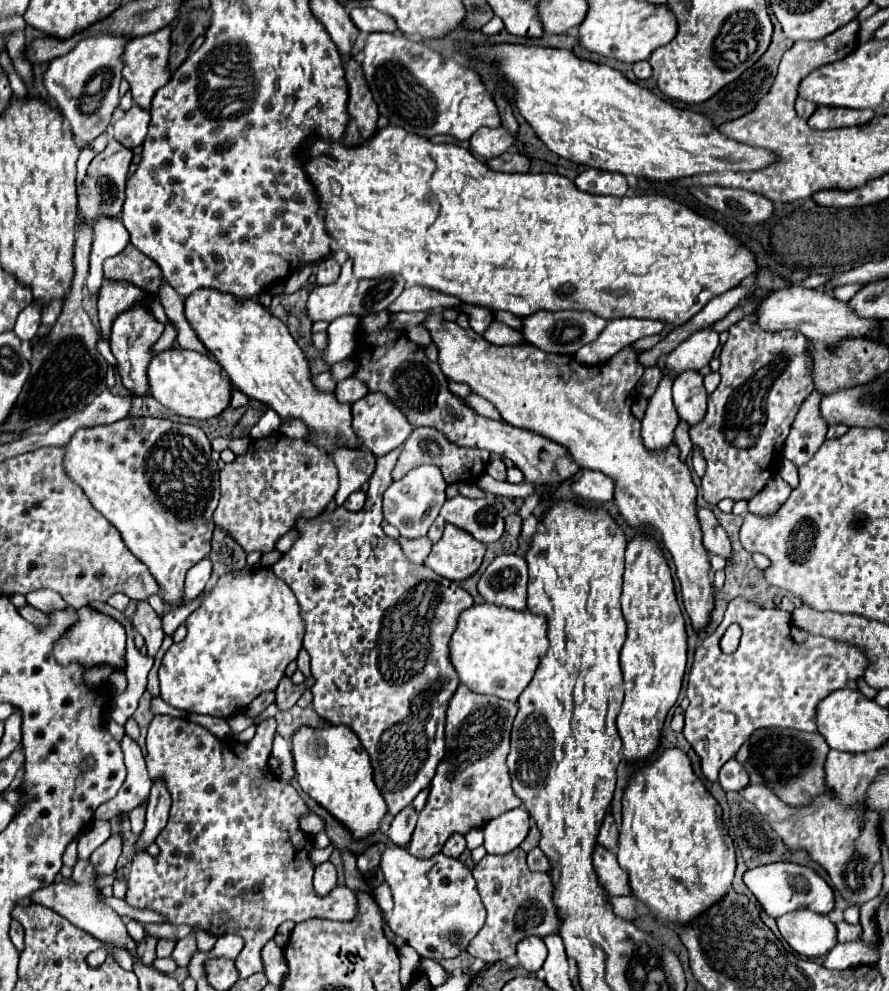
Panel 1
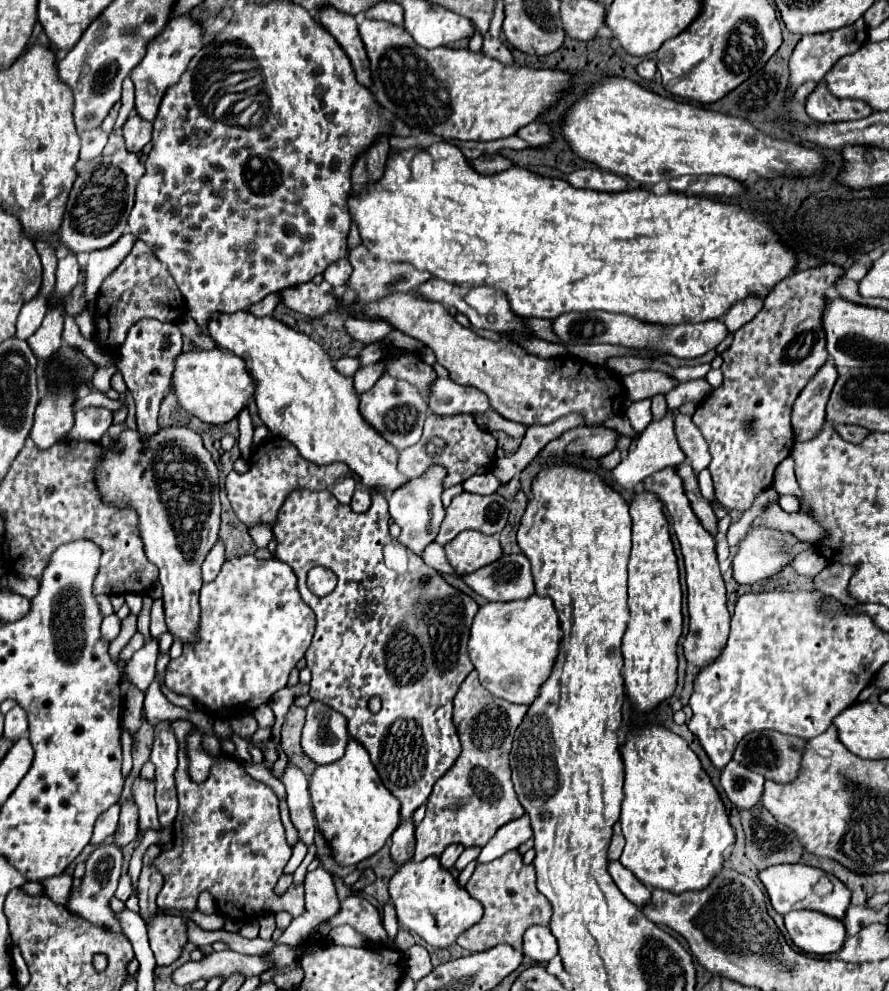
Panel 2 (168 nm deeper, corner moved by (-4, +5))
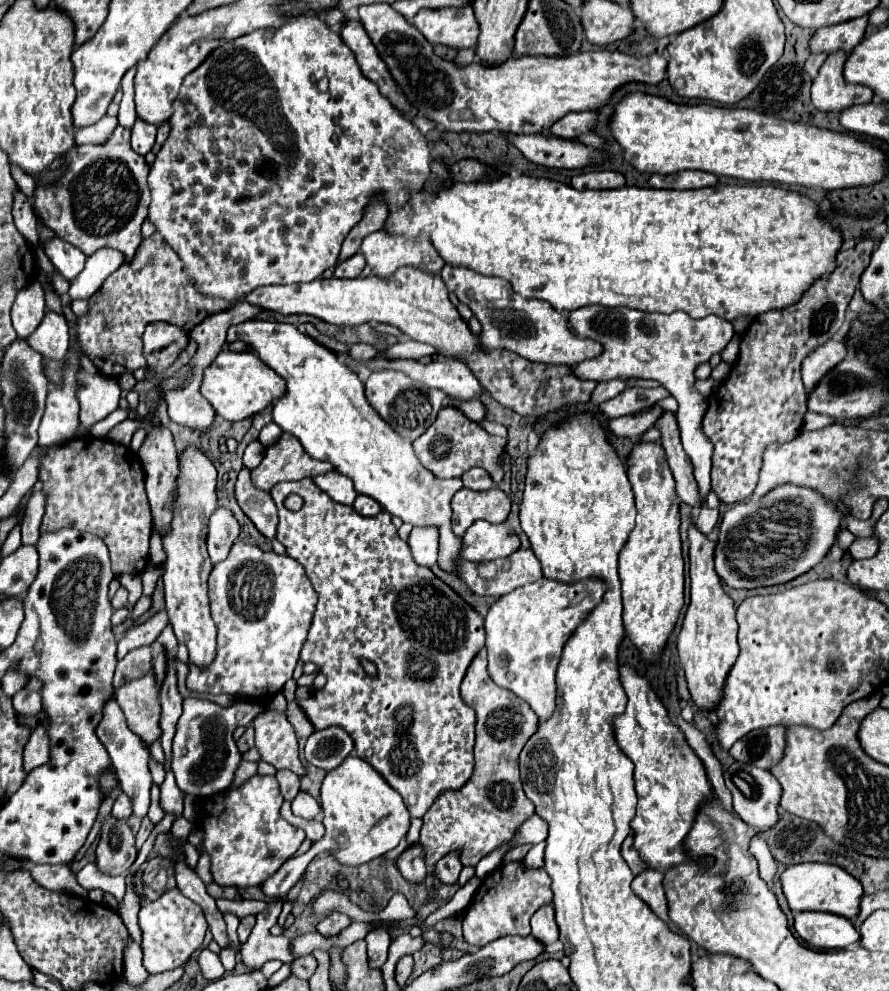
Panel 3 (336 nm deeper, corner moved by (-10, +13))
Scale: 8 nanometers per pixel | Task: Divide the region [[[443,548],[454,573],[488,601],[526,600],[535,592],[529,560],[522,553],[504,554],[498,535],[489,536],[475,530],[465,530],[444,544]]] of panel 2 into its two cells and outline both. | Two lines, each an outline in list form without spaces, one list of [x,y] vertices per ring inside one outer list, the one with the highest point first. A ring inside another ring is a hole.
[[[475,530],[459,532],[443,548],[448,564],[458,577],[469,575],[504,555],[498,535],[489,536]]]
[[[522,553],[501,555],[492,564],[462,576],[462,580],[488,601],[526,600],[535,592],[531,566]]]

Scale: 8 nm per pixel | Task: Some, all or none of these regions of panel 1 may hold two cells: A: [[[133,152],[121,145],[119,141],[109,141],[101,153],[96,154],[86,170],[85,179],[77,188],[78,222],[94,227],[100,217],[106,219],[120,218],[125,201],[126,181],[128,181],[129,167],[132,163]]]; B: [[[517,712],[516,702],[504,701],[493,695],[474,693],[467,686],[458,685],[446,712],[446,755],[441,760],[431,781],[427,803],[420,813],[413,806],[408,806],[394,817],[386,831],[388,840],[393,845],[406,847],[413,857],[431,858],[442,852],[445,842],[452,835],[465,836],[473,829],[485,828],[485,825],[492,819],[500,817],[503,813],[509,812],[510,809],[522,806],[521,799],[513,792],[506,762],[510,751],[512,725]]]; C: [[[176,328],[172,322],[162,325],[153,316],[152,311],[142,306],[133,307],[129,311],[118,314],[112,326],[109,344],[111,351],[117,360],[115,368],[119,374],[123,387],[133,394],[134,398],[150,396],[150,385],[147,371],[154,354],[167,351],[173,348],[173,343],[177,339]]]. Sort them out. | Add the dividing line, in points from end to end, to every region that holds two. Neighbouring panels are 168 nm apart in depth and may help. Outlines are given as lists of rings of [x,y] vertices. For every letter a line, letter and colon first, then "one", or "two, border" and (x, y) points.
A: one
B: two, border (418, 813), (410, 840), (405, 846)
C: two, border (165, 325), (161, 335), (152, 346), (154, 353)

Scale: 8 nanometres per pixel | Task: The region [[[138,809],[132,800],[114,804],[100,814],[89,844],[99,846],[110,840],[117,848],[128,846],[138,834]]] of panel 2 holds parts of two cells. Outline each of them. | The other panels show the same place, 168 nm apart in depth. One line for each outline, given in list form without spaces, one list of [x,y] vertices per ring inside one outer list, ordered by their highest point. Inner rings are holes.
[[[132,800],[120,804],[120,816],[115,833],[112,834],[110,842],[122,849],[131,841],[136,840],[138,834],[138,809]]]
[[[114,804],[103,814],[100,814],[94,824],[93,834],[89,844],[99,846],[111,840],[112,834],[115,833],[118,826],[118,818],[120,816],[120,804]]]

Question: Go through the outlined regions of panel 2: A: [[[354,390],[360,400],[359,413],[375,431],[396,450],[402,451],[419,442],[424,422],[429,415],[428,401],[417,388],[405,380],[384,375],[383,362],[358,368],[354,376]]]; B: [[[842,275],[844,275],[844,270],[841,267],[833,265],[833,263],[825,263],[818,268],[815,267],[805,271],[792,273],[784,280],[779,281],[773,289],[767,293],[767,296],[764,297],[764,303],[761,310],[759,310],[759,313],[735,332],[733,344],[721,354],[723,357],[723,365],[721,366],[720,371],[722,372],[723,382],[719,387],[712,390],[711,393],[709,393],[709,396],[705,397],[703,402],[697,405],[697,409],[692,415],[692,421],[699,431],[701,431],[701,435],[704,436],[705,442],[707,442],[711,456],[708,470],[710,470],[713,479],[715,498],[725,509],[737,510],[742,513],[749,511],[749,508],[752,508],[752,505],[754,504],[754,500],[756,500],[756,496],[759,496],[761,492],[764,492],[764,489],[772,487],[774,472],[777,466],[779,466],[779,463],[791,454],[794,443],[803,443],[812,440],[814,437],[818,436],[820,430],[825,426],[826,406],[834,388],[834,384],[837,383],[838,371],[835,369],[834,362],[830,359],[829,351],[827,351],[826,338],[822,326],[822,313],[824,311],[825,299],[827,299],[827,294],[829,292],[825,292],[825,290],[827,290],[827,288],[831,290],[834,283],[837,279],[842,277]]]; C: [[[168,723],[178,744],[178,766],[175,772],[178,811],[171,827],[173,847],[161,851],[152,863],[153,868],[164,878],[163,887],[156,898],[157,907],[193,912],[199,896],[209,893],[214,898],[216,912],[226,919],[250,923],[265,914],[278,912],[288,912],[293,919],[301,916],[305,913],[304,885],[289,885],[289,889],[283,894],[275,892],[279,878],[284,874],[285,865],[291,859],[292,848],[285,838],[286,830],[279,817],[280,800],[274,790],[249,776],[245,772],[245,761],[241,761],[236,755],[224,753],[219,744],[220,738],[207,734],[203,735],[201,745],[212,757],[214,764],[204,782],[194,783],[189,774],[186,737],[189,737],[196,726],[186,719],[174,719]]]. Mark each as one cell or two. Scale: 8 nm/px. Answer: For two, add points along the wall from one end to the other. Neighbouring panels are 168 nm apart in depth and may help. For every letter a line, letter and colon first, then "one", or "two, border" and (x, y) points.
A: two, border (383, 375), (369, 389), (358, 395)
B: two, border (829, 358), (805, 384), (792, 403), (789, 420), (794, 442)
C: one

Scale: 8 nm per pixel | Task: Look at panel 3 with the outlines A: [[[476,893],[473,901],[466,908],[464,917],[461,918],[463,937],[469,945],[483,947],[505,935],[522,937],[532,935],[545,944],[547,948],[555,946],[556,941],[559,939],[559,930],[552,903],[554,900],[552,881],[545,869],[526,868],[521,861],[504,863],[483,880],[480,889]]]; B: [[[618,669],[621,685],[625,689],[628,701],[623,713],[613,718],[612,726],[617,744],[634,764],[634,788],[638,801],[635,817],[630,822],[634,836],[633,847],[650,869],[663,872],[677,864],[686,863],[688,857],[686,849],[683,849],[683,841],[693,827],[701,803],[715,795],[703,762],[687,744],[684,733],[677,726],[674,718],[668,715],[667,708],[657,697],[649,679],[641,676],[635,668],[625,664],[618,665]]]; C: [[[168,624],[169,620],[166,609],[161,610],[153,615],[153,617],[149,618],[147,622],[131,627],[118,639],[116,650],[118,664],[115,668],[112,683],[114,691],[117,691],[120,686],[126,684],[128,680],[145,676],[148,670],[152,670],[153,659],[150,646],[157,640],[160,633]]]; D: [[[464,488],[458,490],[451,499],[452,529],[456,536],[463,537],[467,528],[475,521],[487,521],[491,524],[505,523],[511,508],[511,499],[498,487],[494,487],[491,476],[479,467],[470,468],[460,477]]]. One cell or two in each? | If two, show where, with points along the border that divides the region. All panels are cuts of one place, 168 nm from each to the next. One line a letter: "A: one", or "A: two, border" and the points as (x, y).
A: two, border (551, 903), (544, 903), (530, 917), (531, 934)
B: one
C: two, border (149, 647), (143, 645), (131, 649), (117, 660)
D: two, border (464, 487), (475, 490), (493, 487)

